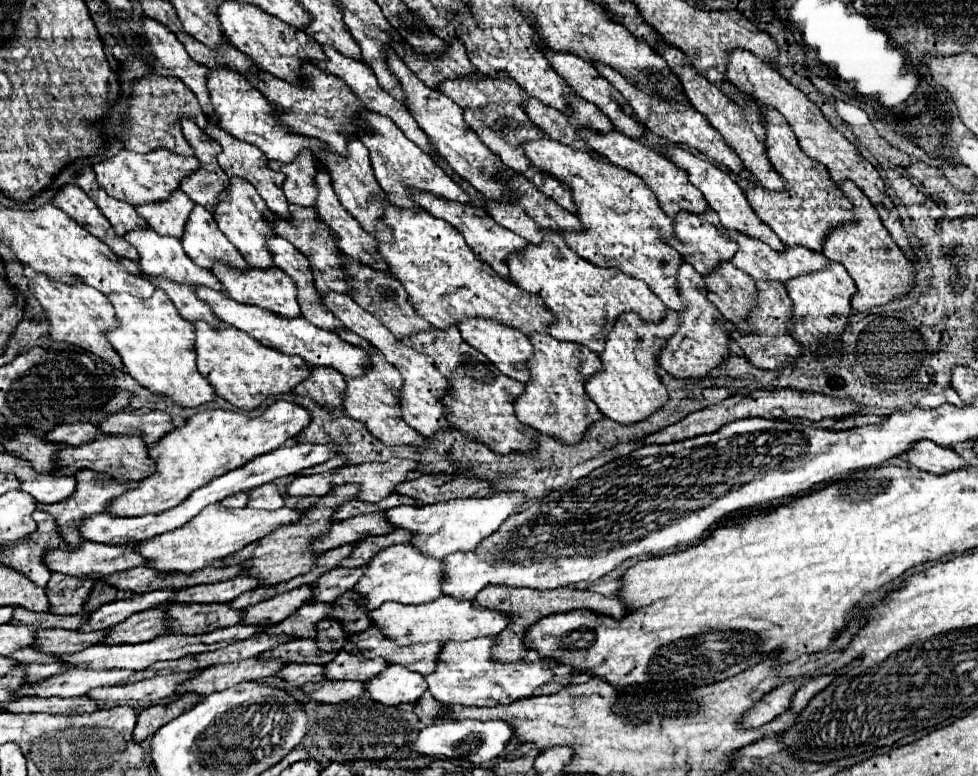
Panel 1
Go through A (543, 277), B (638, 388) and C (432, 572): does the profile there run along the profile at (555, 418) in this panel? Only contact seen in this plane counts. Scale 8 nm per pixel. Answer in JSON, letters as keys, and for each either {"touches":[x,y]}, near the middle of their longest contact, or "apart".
{"A":{"touches":[573,341]},"B":{"touches":[586,391]},"C":"apart"}

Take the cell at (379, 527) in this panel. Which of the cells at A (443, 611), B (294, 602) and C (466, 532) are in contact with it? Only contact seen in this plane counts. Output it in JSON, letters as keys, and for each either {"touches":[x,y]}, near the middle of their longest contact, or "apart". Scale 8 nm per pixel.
{"A":"apart","B":"apart","C":{"touches":[389,520]}}

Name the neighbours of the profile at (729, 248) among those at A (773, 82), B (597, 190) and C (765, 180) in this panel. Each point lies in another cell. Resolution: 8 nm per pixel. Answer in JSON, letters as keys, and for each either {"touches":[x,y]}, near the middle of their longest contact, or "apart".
{"A":"apart","B":{"touches":[671,244]},"C":"apart"}

